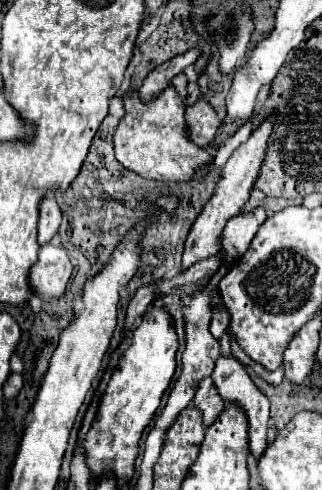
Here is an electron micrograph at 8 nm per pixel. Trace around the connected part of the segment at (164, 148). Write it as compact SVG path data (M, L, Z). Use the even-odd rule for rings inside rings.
M168 87L152 103L142 103L136 91L124 95L126 115L120 121L120 127L114 135L116 159L130 171L136 171L144 179L154 179L160 183L184 183L194 181L202 167L212 163L212 155L192 143L188 137L188 125L184 121L186 107L180 95Z

